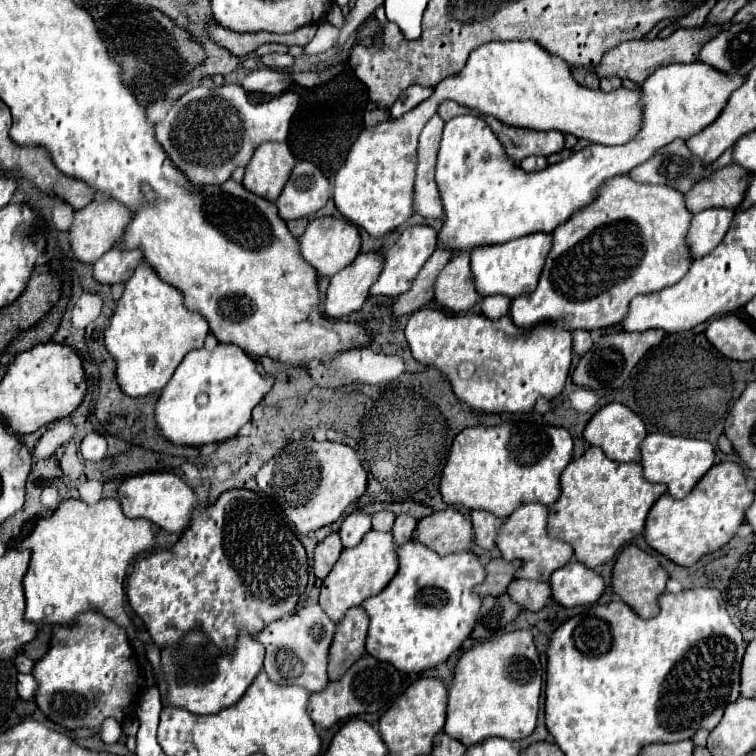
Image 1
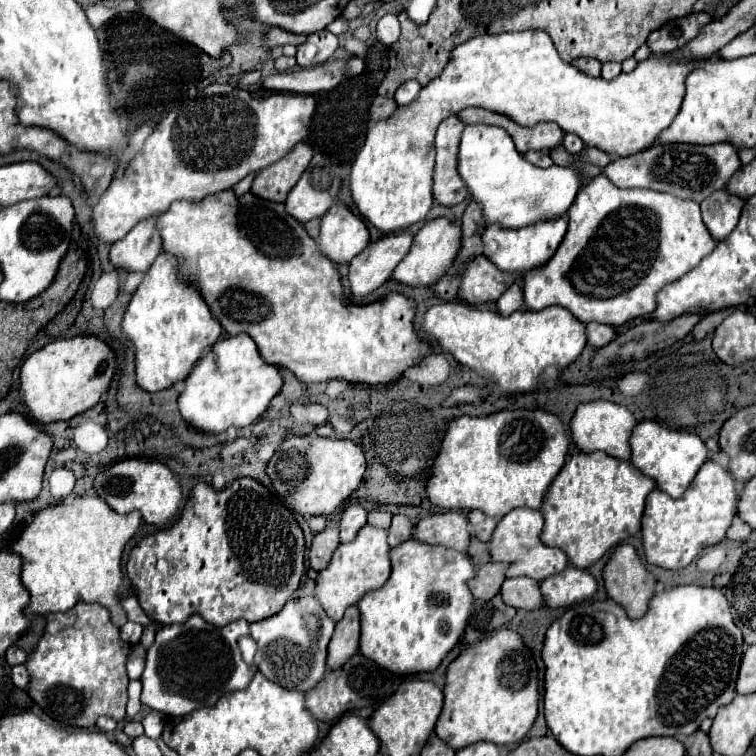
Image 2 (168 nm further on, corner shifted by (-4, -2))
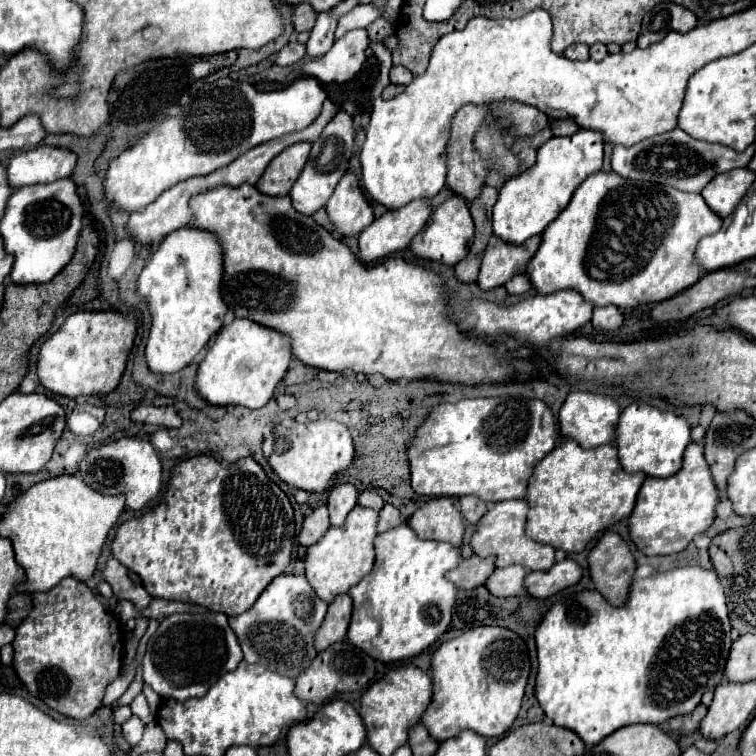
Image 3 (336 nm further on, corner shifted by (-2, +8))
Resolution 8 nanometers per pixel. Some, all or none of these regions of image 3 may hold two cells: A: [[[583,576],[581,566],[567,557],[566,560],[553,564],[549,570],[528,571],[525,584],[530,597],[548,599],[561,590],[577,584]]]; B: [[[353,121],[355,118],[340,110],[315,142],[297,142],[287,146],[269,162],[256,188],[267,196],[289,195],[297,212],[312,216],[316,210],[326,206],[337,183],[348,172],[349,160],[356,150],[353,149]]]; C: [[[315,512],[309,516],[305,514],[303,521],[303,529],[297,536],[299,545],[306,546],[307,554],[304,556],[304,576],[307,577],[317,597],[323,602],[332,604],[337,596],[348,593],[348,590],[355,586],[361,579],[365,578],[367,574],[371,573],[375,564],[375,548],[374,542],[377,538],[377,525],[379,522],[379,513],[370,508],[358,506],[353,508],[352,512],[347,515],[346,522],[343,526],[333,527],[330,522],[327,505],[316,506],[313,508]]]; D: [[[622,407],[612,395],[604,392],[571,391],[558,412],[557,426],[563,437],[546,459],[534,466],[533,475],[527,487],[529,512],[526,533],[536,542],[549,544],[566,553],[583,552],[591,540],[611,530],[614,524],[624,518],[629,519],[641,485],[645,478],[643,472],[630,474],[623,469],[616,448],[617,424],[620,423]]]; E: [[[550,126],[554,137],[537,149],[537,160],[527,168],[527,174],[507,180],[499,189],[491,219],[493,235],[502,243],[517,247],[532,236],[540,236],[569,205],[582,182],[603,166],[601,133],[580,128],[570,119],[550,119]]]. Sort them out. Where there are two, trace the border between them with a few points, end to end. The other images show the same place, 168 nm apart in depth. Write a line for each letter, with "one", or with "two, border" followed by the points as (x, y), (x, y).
A: one
B: two, border (312, 143), (304, 166), (292, 183), (289, 194)
C: two, border (331, 525), (318, 541), (307, 548)
D: two, border (563, 438), (574, 439), (584, 448), (607, 443), (614, 444)
E: two, border (580, 128), (571, 135), (554, 137)

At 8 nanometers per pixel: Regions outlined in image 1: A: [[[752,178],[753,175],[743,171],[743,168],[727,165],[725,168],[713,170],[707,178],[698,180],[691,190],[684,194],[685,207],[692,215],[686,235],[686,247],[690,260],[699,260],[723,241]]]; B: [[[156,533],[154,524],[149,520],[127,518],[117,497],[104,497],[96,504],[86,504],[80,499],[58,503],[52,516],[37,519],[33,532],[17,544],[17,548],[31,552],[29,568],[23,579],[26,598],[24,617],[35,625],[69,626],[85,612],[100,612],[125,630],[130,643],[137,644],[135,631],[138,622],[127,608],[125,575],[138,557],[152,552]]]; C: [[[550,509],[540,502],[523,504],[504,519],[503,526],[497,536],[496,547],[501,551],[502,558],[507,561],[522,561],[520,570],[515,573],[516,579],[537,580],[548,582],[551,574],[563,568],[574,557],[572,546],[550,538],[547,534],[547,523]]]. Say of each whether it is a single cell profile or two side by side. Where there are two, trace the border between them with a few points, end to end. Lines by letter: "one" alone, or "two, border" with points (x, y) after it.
A: two, border (734, 211), (725, 207), (709, 207), (692, 215)
B: one
C: one

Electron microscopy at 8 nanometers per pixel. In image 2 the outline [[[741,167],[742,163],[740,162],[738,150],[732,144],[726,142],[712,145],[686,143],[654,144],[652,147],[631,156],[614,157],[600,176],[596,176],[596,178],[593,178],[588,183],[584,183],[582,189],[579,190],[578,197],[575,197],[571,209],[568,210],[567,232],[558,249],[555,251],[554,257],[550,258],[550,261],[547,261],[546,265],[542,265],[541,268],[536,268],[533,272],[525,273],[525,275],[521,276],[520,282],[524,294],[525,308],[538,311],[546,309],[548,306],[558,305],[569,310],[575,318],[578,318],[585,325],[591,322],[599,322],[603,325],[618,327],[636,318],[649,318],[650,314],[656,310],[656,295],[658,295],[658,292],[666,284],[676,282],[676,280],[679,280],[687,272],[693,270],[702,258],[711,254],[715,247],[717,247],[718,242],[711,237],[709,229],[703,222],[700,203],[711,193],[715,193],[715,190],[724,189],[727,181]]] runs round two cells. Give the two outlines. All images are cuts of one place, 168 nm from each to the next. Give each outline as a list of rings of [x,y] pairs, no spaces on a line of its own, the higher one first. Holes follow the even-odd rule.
[[[686,143],[654,144],[642,152],[614,157],[603,173],[618,188],[650,188],[672,196],[701,203],[715,190],[724,189],[727,181],[742,167],[738,150],[729,143],[712,145]]]
[[[601,173],[584,183],[575,197],[568,210],[567,232],[554,257],[541,268],[521,276],[524,305],[532,311],[558,305],[585,325],[599,322],[618,327],[636,318],[649,318],[656,310],[658,292],[693,270],[717,243],[703,222],[700,203],[650,188],[618,188]]]

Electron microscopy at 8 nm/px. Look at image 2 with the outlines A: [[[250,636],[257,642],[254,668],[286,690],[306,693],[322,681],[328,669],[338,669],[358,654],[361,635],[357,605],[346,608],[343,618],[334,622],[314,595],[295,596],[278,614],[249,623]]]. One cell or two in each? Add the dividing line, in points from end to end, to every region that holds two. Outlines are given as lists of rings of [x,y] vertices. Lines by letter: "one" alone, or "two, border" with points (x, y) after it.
A: two, border (336, 623), (326, 648), (325, 663), (327, 669)

